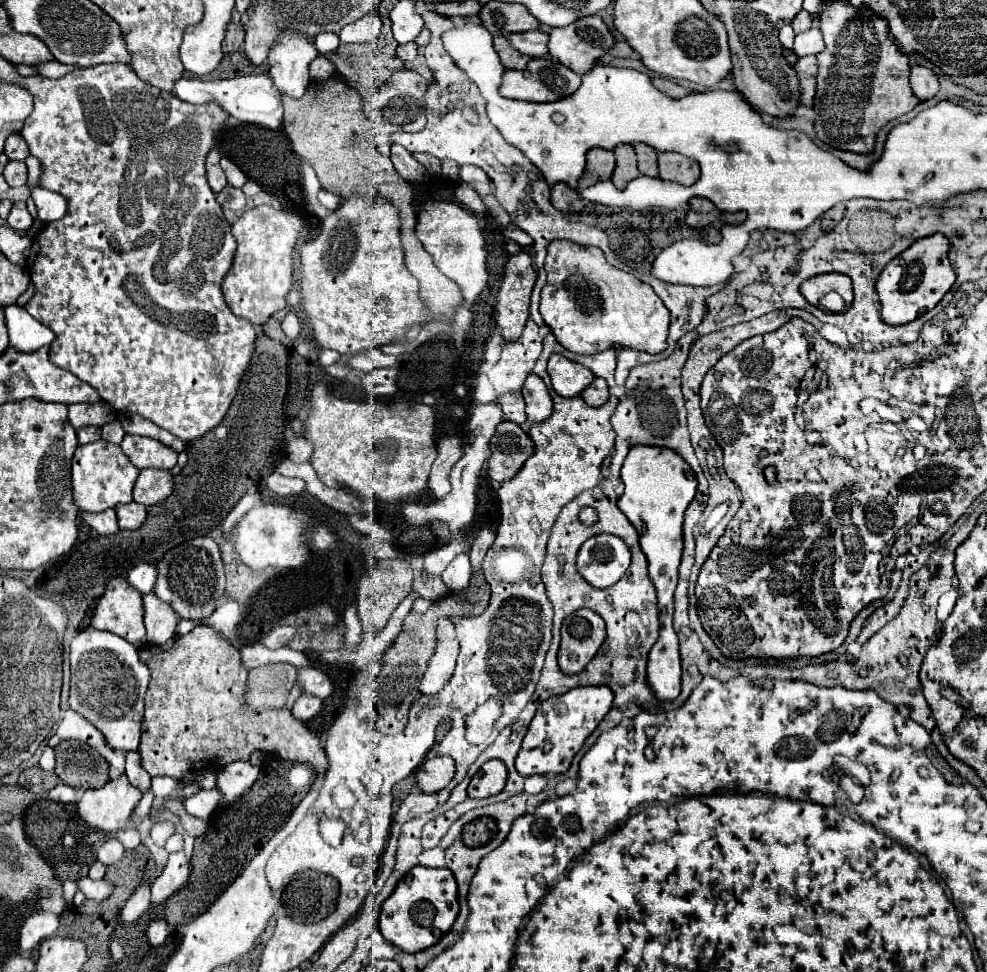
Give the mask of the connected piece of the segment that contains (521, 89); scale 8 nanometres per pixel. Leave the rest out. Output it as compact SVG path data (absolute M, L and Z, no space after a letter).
M533 58L527 70L507 70L499 92L515 100L555 102L571 96L579 86L581 76L567 66L547 58Z

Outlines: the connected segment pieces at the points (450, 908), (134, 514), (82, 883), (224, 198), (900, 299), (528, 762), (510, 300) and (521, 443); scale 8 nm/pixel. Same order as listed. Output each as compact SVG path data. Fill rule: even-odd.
M413 866L397 884L395 892L385 900L379 918L383 936L403 952L419 952L443 938L451 930L459 914L457 884L449 868Z
M131 502L131 504L121 504L115 508L117 510L117 520L119 520L119 528L121 530L135 530L145 522L145 506Z
M85 876L85 878L81 878L79 882L77 882L77 886L79 886L79 890L83 890L83 894L87 896L87 898L91 898L91 900L105 900L107 896L111 896L113 894L113 884L111 882L107 882L107 880L91 880L89 876Z
M227 186L221 194L217 194L217 200L225 212L237 212L245 208L245 194L235 186Z
M933 234L913 242L909 250L901 252L885 266L875 284L875 292L879 294L881 302L883 322L889 322L889 326L903 326L933 310L941 302L941 298L951 290L955 282L955 272L947 258L947 250L949 240L943 234Z
M579 686L579 688L571 688L561 696L551 696L549 700L541 702L523 738L521 750L517 754L517 760L515 760L517 772L521 776L567 772L573 756L579 752L583 742L591 736L597 724L611 710L611 704L613 704L613 692L609 686ZM545 740L553 742L553 750L547 754L543 752Z
M527 252L513 254L505 264L505 276L497 292L497 324L505 340L515 340L529 318L529 296L537 274Z
M501 422L495 436L491 438L489 478L495 482L511 480L525 460L533 454L533 442L527 432L515 422Z

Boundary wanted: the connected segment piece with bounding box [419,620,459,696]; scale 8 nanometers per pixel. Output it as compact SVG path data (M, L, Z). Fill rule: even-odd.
M439 620L437 624L437 650L429 660L429 668L423 676L419 692L425 696L437 694L449 680L455 670L455 660L459 654L459 642L451 620Z

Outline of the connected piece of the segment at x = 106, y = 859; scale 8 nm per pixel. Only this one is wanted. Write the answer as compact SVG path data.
M107 840L97 848L97 860L109 866L109 864L115 864L123 856L123 852L125 852L123 844L119 844L117 840Z

